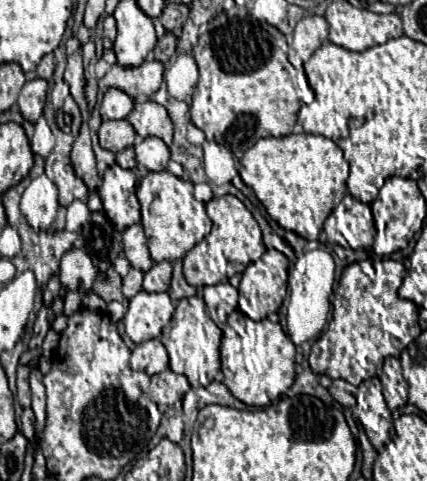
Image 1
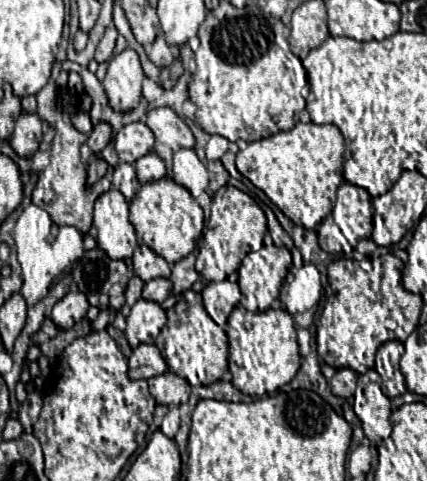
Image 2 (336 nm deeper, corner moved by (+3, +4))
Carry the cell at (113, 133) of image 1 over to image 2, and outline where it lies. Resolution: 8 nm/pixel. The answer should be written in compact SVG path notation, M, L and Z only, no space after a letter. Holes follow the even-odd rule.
M144 122L126 124L116 134L116 152L122 162L134 164L138 158L154 150L154 134Z

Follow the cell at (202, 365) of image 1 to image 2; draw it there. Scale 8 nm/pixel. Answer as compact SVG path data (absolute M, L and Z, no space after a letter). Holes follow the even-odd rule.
M186 290L182 300L174 306L174 312L166 314L170 322L161 330L155 345L166 361L168 371L186 378L192 387L218 382L228 370L228 338L226 332L208 316L202 296ZM173 318L178 318L176 324L172 322Z

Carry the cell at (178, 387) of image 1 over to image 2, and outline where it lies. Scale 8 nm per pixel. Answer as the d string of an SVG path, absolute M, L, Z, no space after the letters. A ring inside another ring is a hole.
M164 372L162 376L150 378L148 384L150 384L150 394L157 404L178 406L184 404L190 396L190 384L172 372Z

